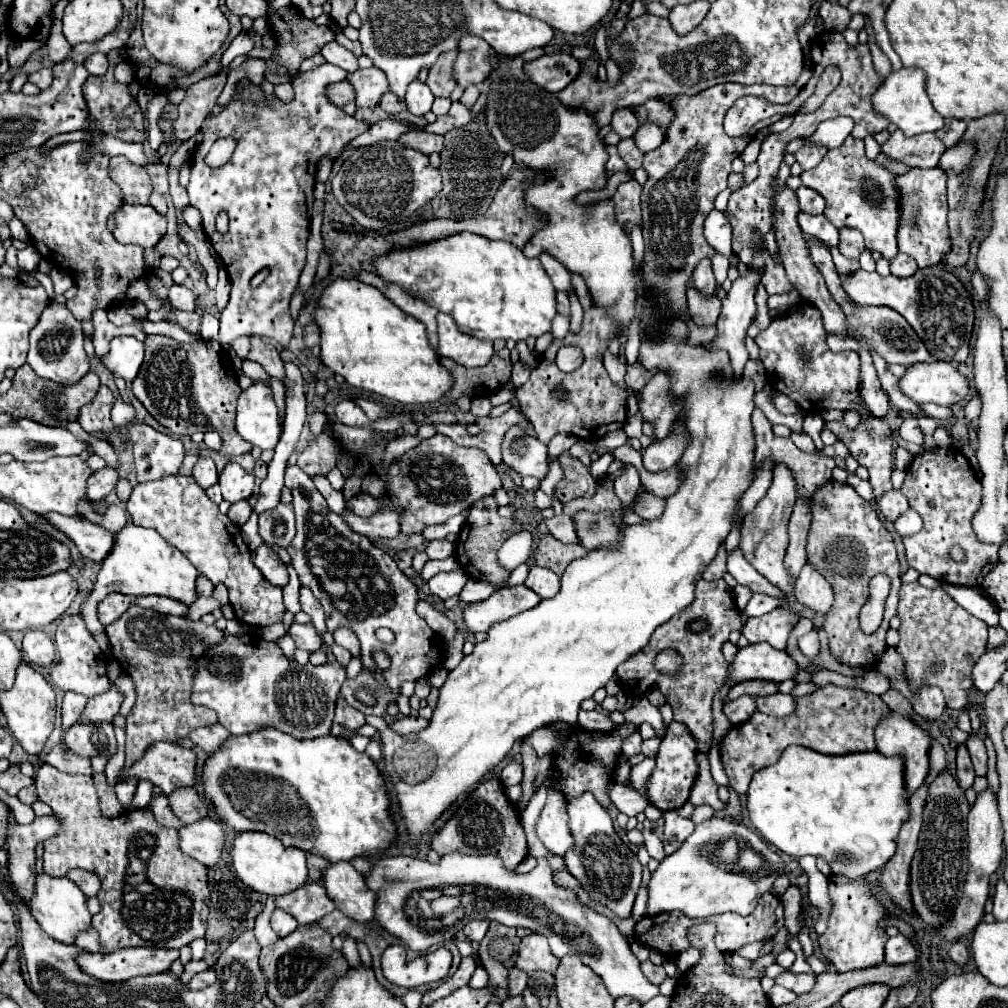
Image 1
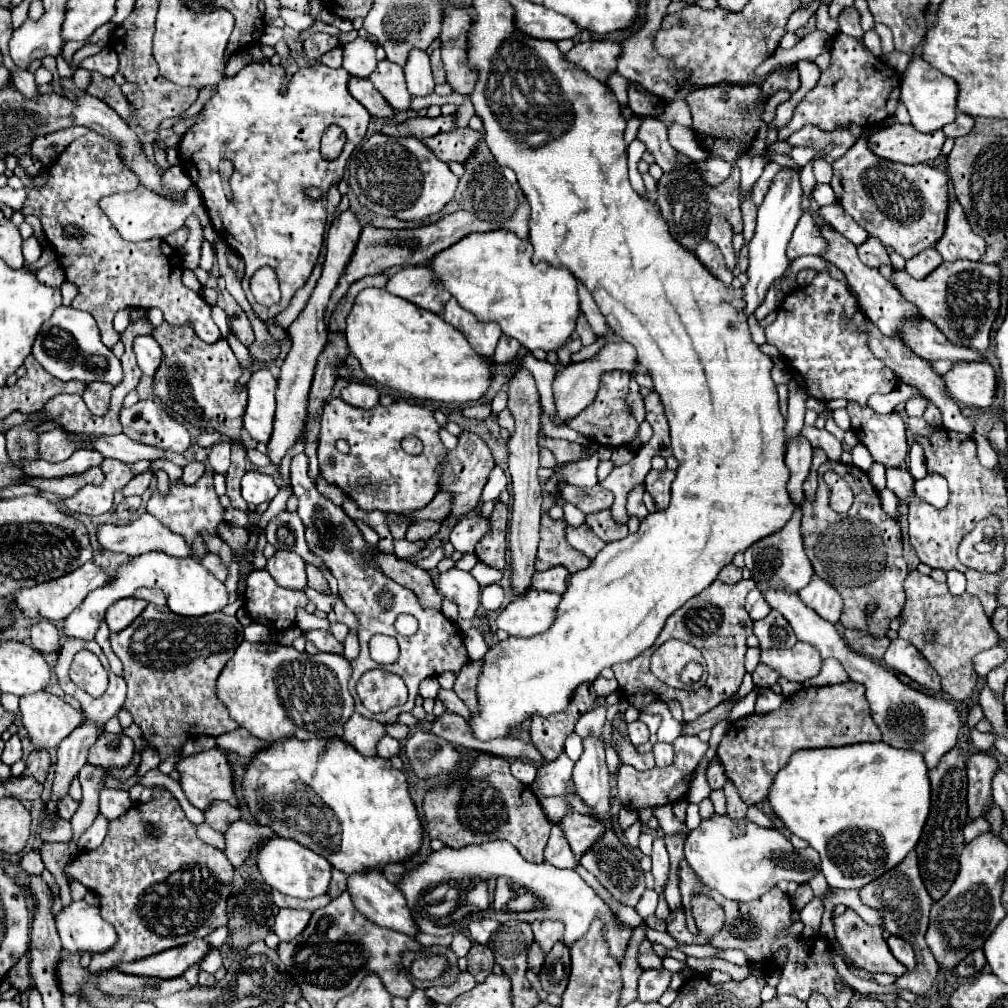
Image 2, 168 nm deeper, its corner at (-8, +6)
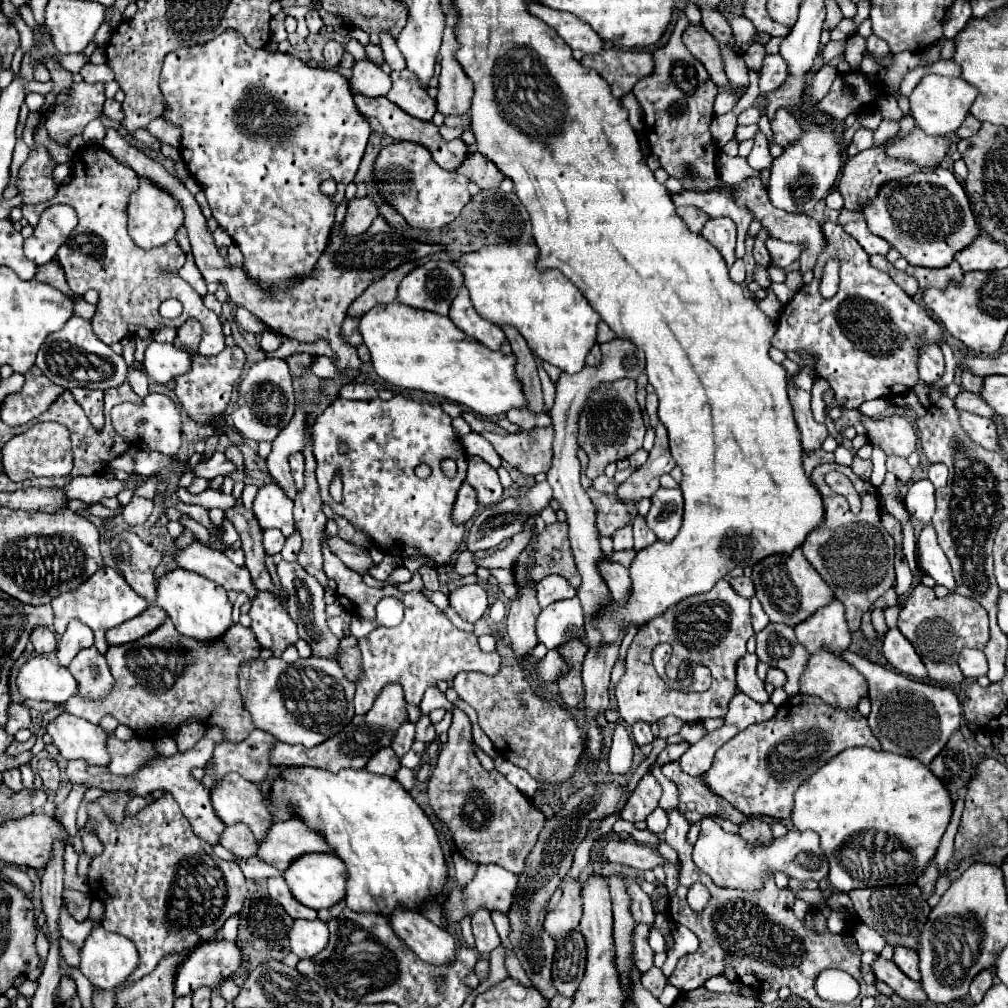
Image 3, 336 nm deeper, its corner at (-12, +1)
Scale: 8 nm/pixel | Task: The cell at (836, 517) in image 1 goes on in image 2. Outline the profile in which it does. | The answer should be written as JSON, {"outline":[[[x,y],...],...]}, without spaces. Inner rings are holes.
{"outline":[[[836,461],[822,463],[820,469],[818,469],[816,497],[812,501],[810,499],[802,501],[802,529],[800,531],[802,531],[806,555],[812,561],[812,567],[814,567],[816,575],[820,579],[824,579],[826,583],[830,583],[842,595],[842,599],[844,599],[844,611],[842,611],[840,623],[844,627],[848,627],[848,629],[870,629],[870,633],[874,633],[876,637],[884,637],[886,631],[888,631],[888,623],[892,619],[896,619],[900,615],[900,611],[902,611],[902,605],[904,605],[904,579],[908,575],[908,569],[906,569],[906,561],[902,557],[900,525],[896,521],[892,521],[884,513],[884,509],[880,505],[878,491],[870,483],[868,475],[864,471],[860,471],[858,467],[854,467],[854,465],[844,465],[844,463],[836,463]],[[828,469],[834,469],[838,475],[842,475],[846,479],[846,483],[854,491],[854,505],[844,515],[836,513],[830,507],[830,497],[822,497],[822,491],[830,493],[830,489],[826,489],[826,483],[822,479],[822,475]],[[870,601],[878,601],[878,609],[870,617],[864,617],[866,615],[864,609],[866,609],[866,605]]]}

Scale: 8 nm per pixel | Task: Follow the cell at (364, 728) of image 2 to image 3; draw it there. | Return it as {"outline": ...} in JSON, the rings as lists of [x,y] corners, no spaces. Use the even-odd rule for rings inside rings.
{"outline":[[[384,746],[382,750],[378,750],[378,754],[374,754],[374,758],[370,758],[370,762],[366,764],[368,772],[386,774],[386,776],[394,776],[398,768],[400,768],[398,756],[392,752],[390,746]]]}

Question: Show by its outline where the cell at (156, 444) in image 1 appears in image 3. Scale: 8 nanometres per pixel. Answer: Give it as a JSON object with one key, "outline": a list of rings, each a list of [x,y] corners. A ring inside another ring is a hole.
{"outline":[[[148,394],[142,404],[124,402],[112,408],[114,430],[124,436],[130,444],[150,448],[162,454],[176,454],[182,444],[182,418],[176,404],[164,394]]]}

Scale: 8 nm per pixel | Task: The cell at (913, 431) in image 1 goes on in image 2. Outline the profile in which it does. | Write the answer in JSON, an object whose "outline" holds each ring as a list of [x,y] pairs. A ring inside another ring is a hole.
{"outline":[[[914,395],[914,397],[910,397],[910,399],[906,401],[906,413],[908,413],[910,417],[922,417],[924,411],[926,411],[926,405],[928,405],[928,401],[926,401],[924,397]]]}

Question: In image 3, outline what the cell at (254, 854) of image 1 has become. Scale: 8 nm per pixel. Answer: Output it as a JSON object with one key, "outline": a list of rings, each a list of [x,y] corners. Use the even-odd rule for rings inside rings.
{"outline":[[[302,854],[302,858],[290,862],[282,876],[290,886],[294,898],[298,898],[298,902],[314,910],[330,908],[346,896],[346,866],[334,854]]]}

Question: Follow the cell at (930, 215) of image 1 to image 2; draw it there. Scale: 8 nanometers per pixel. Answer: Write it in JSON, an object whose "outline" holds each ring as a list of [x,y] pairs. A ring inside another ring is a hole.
{"outline":[[[958,201],[950,203],[946,233],[942,241],[938,241],[936,249],[944,257],[944,261],[956,261],[956,259],[980,261],[982,255],[986,253],[986,241],[972,231],[968,217]]]}

